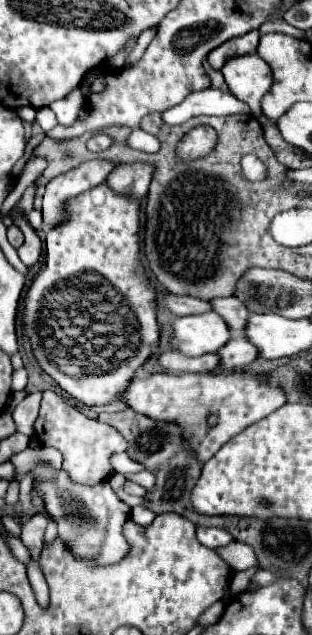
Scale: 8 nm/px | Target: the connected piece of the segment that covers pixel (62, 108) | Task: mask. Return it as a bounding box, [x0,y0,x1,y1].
[49,87,84,126]

